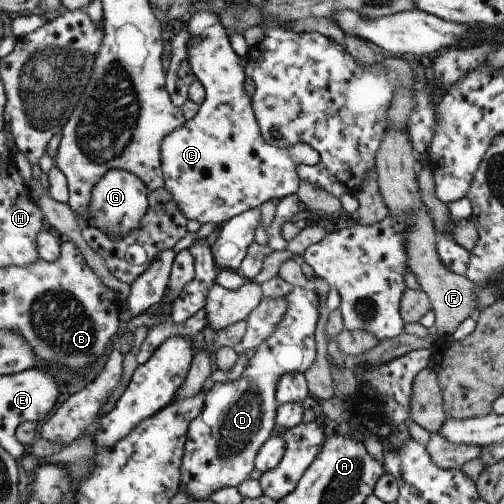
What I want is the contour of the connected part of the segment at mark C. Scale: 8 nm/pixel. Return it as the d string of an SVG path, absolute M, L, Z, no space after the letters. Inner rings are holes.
M196 11L192 14L186 29L191 36L188 64L195 78L204 85L205 99L199 105L194 118L188 119L179 129L173 130L162 139L161 167L165 189L172 195L178 210L188 220L196 220L201 225L214 223L221 226L236 215L259 208L266 201L277 202L285 196L297 194L301 181L297 166L318 164L319 154L317 150L304 143L280 148L263 139L253 113L251 97L244 92L247 74L238 64L239 56L232 48L229 34L217 14Z

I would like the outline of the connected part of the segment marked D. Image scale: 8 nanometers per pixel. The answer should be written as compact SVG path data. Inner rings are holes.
M295 286L287 297L288 306L283 319L279 321L271 337L268 337L258 348L252 350L253 357L243 373L227 383L216 383L210 392L205 394L203 409L187 427L187 439L184 445L180 465L179 490L189 494L194 501L210 500L210 496L224 487L237 487L249 477L255 468L255 458L260 447L272 436L276 425L278 404L275 390L278 379L286 373L306 372L313 364L317 355L315 330L319 317L320 296L311 286L300 288Z

